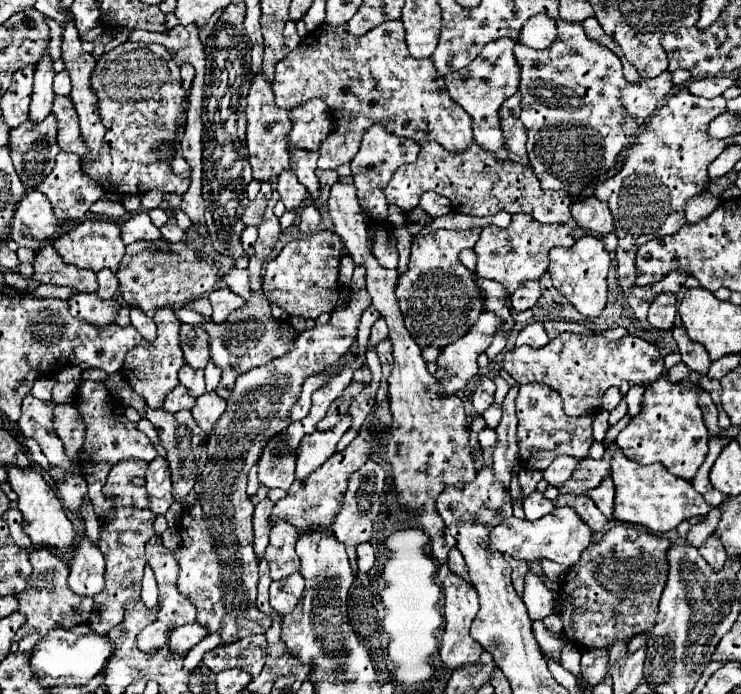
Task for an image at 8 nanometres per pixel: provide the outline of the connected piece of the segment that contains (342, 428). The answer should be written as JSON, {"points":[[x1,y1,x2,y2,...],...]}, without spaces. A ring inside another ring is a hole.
{"points":[[348,416,346,420,338,422,334,428,326,432,316,430,302,440,302,444,298,446,298,458,296,458,296,478,298,480,318,470,336,452,336,444,342,438,342,434,350,428,350,424,352,420]]}

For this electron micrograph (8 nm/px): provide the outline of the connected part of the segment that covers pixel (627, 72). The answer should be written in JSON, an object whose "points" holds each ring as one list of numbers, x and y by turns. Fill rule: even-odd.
{"points":[[616,52,618,54,618,58,622,60,622,66,624,66,624,78,628,80,628,82,634,82,634,84,638,84,640,82,640,74,638,74,638,70,624,58,624,54,622,52]]}

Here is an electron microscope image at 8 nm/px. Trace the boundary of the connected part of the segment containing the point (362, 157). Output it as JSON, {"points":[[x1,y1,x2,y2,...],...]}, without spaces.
{"points":[[372,126,362,138,362,146,354,160,350,162,352,168,352,180,358,188,358,200,366,214,370,214,374,220,386,220,388,218,388,202,384,198,384,188,390,182,392,174,406,162,414,162,418,156,420,146,412,140,402,140,390,132,386,132,382,126]]}

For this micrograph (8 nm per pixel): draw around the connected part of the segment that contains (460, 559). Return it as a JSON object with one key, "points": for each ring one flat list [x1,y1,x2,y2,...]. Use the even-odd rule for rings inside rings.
{"points":[[454,548,454,552,450,552,450,560,448,560,448,568,458,574,460,578,464,578,468,584,472,584,470,576,468,576,468,566,464,562,464,556,458,552,458,548]]}

